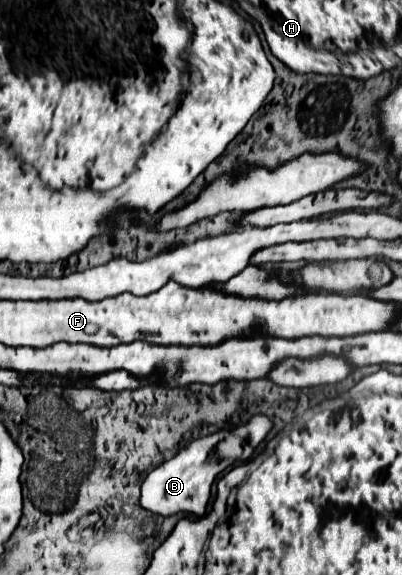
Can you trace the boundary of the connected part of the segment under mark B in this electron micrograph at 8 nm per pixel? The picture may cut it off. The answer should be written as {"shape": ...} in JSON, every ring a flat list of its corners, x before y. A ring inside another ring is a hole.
{"shape":[[219,431,215,435,195,439,185,449,181,449,173,459,165,461,157,469,153,469,141,485,141,507,155,513,155,515,161,515,161,517,169,517,169,515,175,515,175,513,201,517,207,509,207,503,209,503,209,497,211,497,211,485,213,485,215,477,221,471,225,471,229,465,235,463,233,459,225,459,221,463,209,463,211,451,227,435,229,433]]}

